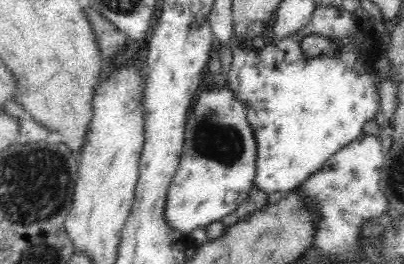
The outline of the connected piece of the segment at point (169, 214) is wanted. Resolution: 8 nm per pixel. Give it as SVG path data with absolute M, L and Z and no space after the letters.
M216 85L201 90L197 103L187 119L185 145L177 173L169 185L163 207L163 218L169 228L181 234L190 235L198 227L205 227L211 222L221 221L227 214L235 211L247 199L256 177L256 142L249 128L245 106L241 100L235 100L235 94L229 88L218 88Z

